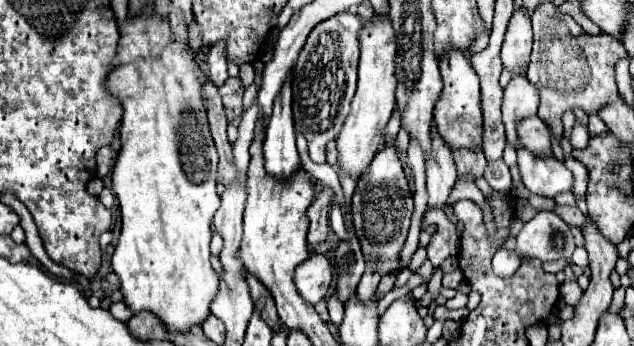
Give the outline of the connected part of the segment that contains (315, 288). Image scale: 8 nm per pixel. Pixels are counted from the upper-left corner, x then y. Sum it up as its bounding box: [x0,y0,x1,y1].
[294,255,332,305]

